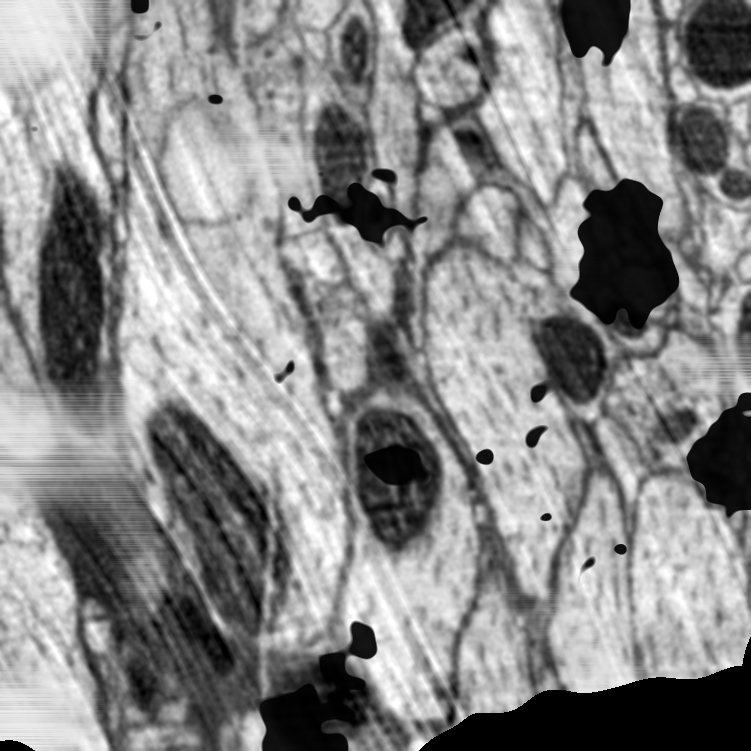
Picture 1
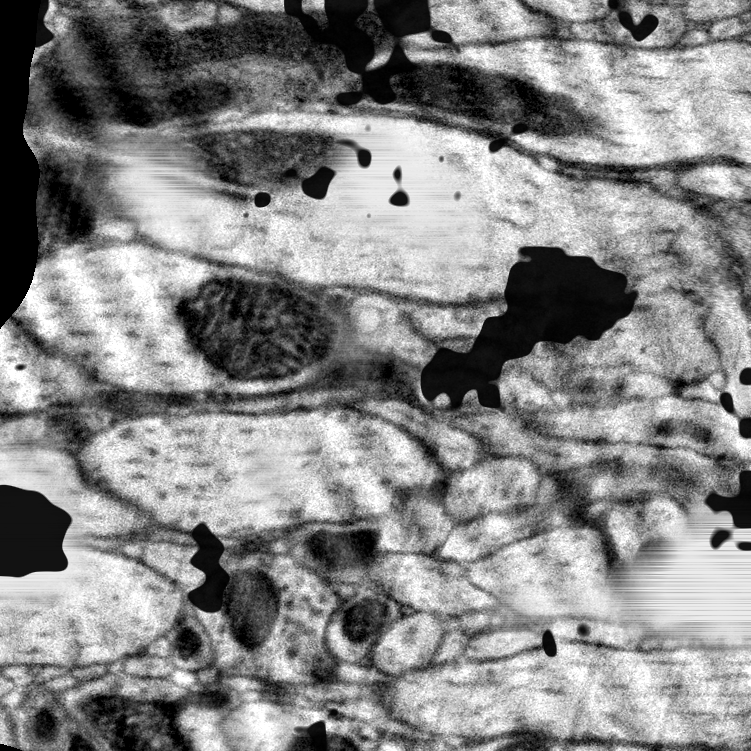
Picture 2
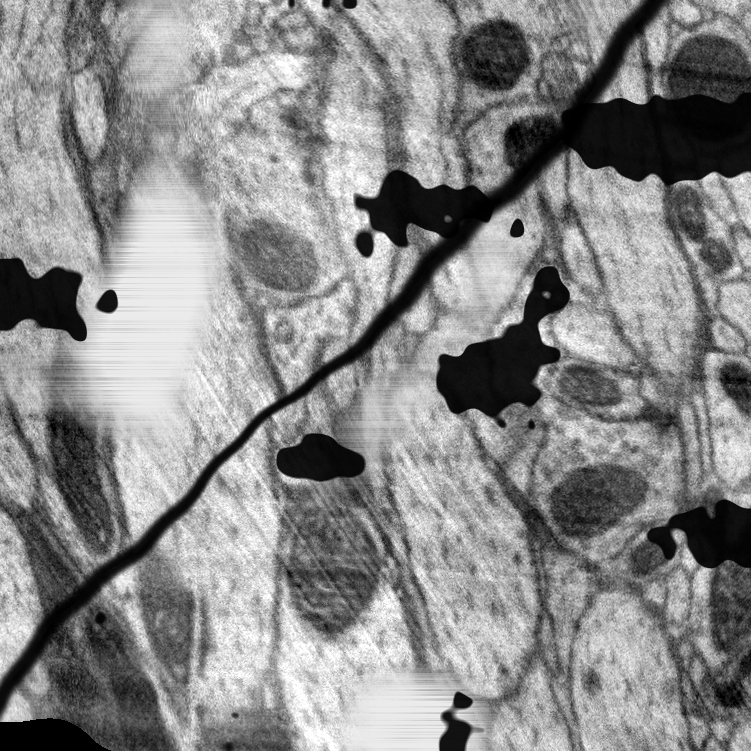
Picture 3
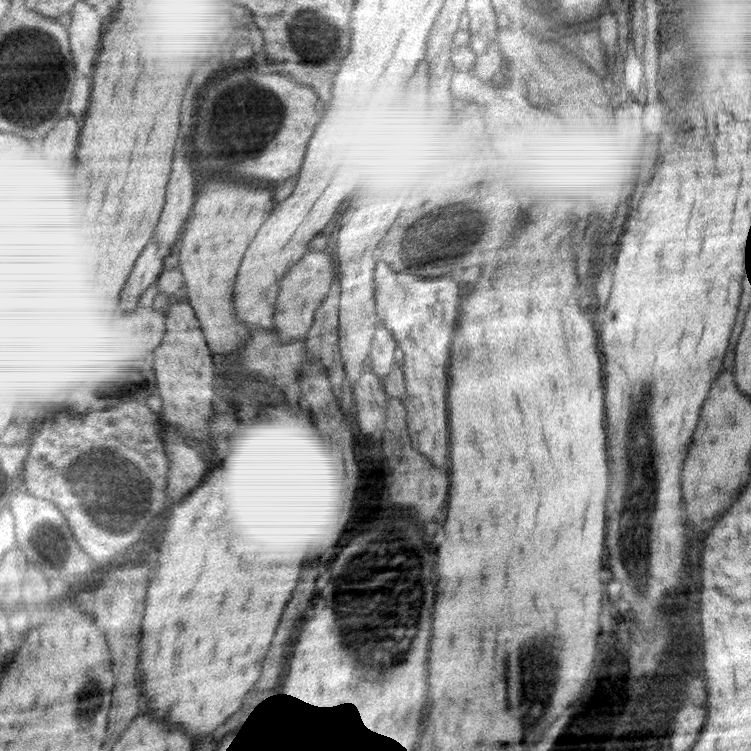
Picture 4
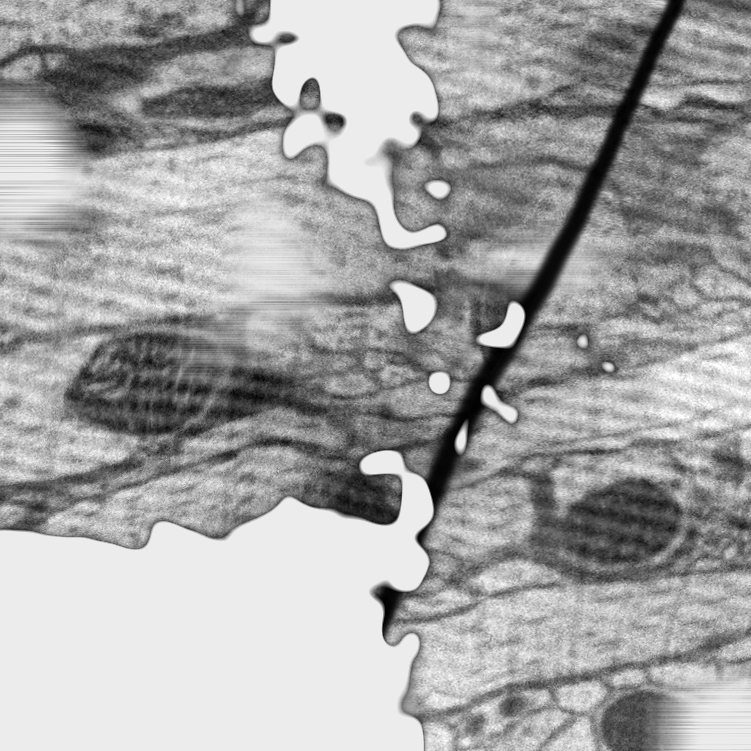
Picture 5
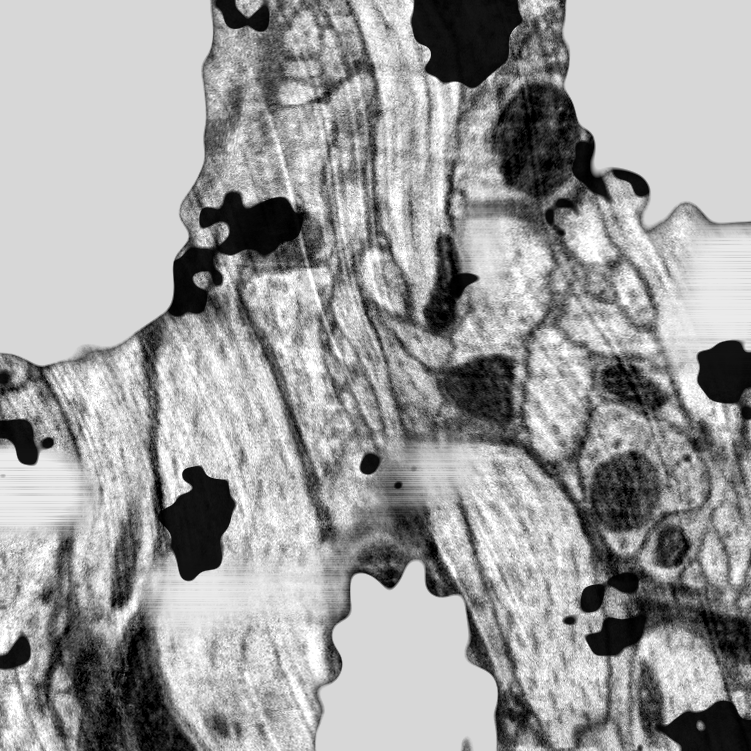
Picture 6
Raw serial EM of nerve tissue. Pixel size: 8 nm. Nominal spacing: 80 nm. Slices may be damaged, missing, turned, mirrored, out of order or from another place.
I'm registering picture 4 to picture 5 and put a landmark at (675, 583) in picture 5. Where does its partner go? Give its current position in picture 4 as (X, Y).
(180, 69)

